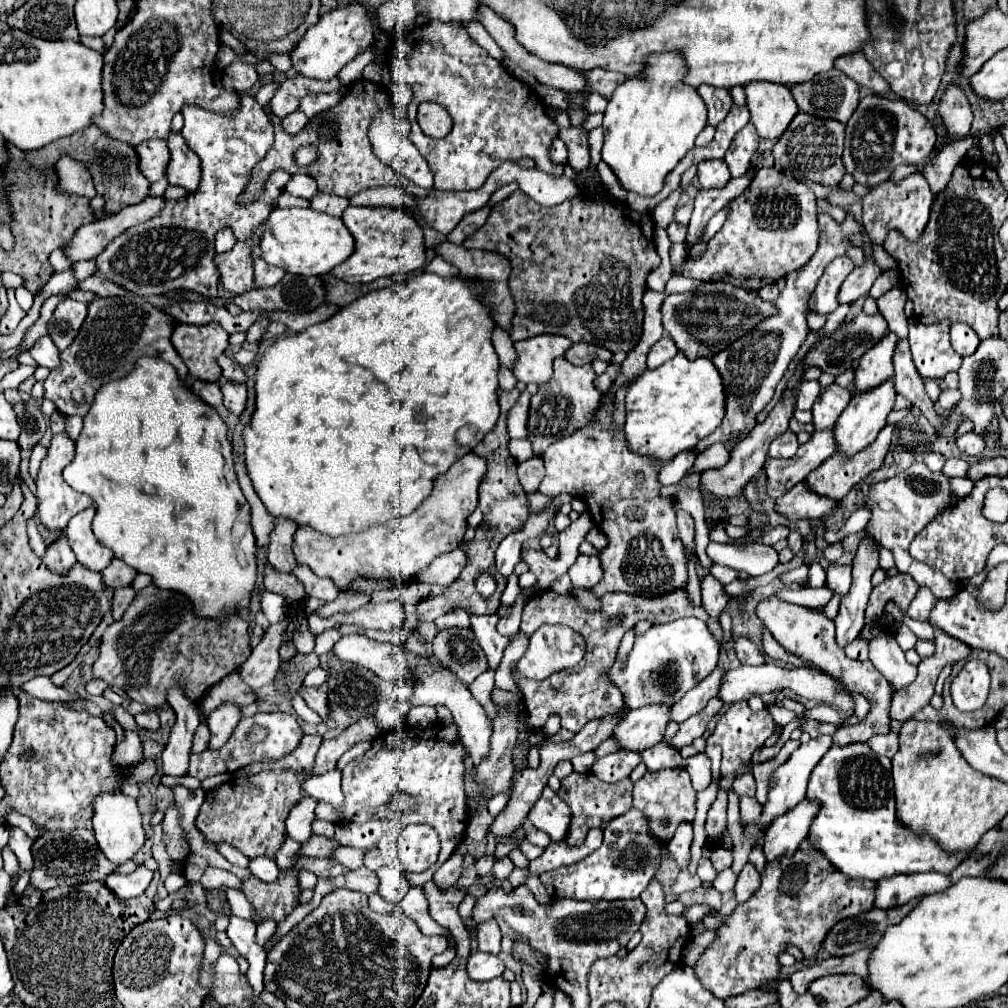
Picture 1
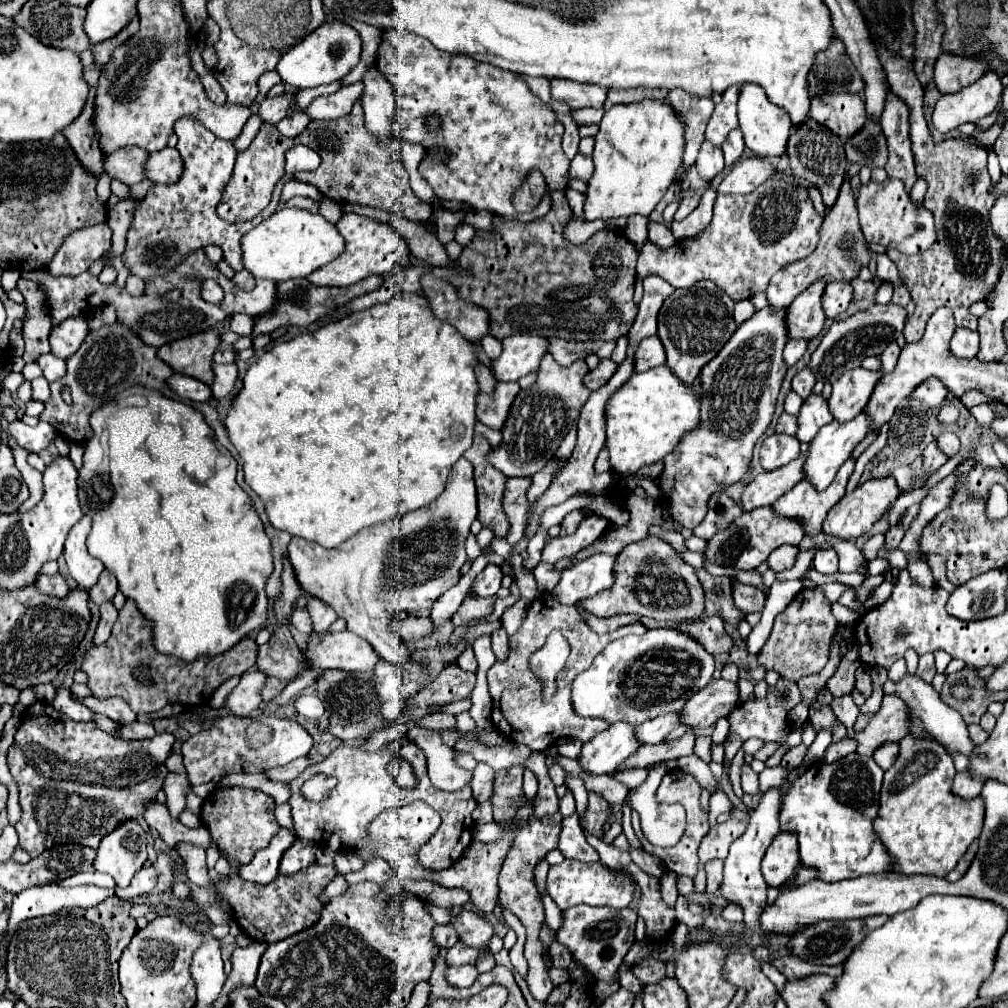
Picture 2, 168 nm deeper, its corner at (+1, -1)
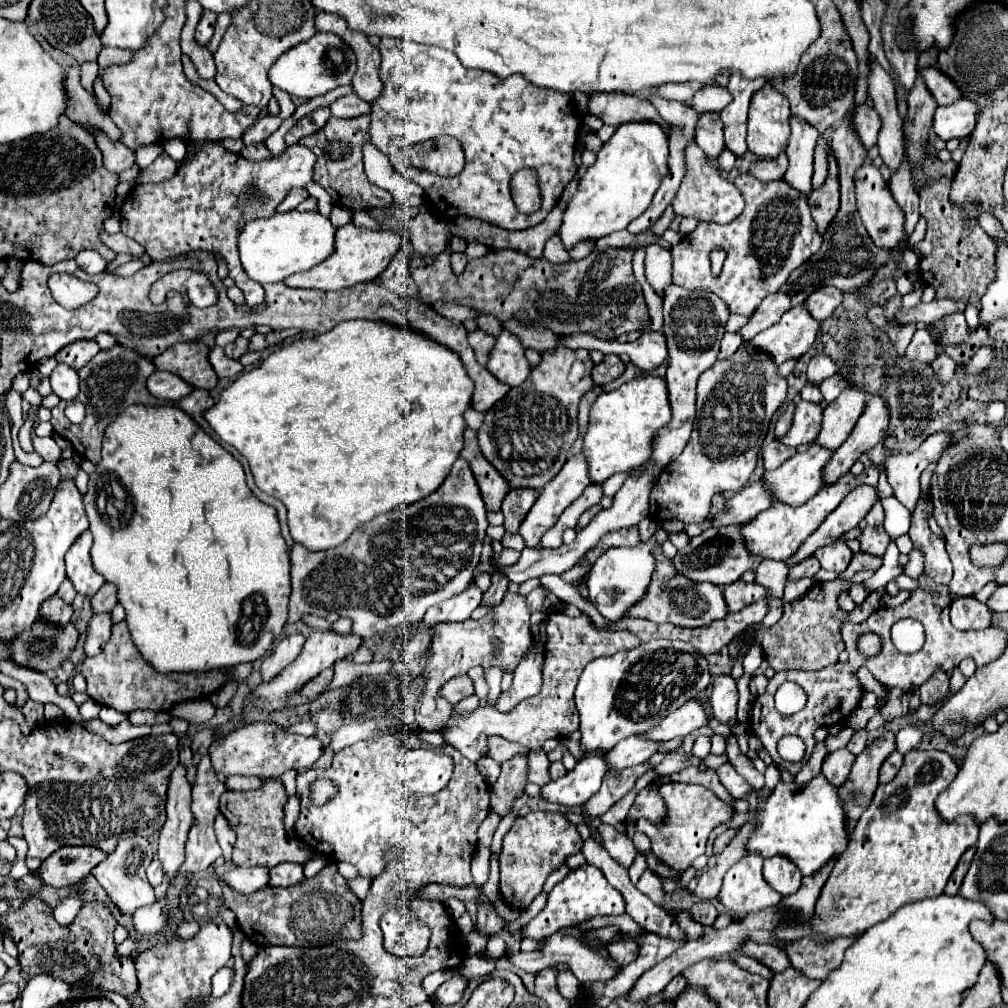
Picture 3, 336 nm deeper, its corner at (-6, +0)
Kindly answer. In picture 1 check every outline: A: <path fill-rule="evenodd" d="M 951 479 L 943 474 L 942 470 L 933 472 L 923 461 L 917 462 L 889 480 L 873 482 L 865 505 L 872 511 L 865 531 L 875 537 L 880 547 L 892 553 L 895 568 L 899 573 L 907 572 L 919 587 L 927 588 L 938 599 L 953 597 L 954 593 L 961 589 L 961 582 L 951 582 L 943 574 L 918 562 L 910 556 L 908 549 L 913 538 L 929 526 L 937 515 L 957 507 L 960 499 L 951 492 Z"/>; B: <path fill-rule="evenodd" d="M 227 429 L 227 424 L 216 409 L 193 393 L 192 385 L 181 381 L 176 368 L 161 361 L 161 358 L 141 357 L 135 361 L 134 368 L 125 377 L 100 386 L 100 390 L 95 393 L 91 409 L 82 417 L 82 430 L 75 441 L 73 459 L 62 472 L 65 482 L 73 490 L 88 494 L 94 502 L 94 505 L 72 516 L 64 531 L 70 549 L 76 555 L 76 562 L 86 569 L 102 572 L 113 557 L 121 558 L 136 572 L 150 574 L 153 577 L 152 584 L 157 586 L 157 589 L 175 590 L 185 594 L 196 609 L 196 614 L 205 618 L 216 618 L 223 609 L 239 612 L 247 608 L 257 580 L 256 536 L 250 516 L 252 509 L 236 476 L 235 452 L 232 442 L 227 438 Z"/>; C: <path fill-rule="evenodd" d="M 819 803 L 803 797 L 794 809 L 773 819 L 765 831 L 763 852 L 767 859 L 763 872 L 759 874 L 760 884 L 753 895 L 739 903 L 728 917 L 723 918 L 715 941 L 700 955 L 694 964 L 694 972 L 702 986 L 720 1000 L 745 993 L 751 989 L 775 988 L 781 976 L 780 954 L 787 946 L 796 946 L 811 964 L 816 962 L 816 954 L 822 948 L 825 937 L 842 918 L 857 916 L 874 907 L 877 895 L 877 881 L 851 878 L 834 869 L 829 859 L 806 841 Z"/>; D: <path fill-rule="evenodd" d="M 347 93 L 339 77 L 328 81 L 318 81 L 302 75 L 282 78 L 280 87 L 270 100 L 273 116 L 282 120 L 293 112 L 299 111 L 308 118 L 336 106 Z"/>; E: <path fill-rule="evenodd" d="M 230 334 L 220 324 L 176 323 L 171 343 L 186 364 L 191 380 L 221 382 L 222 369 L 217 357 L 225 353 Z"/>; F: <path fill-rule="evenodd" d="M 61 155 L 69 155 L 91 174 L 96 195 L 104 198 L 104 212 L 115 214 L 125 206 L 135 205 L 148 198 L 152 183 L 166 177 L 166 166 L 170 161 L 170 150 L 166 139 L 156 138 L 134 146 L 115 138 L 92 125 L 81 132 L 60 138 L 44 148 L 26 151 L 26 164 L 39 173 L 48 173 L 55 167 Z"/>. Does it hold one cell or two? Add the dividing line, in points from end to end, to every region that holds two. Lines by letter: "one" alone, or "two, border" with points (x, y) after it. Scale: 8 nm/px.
A: one
B: two, border (94, 505), (96, 511), (92, 517), (92, 534), (108, 547), (114, 556)
C: two, border (805, 841), (790, 856), (780, 856), (774, 860), (767, 861)
D: two, border (343, 87), (336, 91), (308, 93), (298, 103), (298, 108)
E: one
F: two, border (136, 147), (135, 151), (140, 171), (152, 182)

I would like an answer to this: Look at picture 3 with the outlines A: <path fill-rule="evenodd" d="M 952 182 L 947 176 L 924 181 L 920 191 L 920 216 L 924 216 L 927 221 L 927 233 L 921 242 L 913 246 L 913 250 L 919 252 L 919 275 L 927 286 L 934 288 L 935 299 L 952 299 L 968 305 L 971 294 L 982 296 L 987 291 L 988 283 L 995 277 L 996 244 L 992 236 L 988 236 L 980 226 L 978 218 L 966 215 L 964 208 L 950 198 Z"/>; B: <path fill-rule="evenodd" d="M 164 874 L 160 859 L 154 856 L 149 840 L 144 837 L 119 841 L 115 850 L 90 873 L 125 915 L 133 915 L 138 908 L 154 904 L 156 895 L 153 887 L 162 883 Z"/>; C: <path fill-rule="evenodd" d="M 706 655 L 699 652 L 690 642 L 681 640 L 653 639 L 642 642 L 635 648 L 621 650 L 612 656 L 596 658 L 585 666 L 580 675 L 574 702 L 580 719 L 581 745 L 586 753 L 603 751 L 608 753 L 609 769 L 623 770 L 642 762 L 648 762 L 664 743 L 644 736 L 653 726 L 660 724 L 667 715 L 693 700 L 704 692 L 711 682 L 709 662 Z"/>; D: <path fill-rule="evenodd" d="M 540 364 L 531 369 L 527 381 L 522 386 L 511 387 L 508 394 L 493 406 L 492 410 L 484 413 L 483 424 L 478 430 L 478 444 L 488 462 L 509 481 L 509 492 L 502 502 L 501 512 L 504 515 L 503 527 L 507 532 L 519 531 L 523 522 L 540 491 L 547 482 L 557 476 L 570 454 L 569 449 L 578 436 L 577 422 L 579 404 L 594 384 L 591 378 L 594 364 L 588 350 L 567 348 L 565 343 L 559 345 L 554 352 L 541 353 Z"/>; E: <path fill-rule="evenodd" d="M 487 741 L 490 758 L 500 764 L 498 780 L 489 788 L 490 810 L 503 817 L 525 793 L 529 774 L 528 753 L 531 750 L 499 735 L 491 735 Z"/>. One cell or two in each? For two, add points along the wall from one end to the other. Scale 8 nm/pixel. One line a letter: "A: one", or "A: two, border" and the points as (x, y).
A: one
B: two, border (155, 856), (145, 871), (146, 880), (152, 887)
C: two, border (643, 733), (632, 733), (623, 738), (608, 753)
D: two, border (510, 489), (512, 487), (535, 487), (539, 491)
E: two, border (527, 753), (514, 753), (500, 764)

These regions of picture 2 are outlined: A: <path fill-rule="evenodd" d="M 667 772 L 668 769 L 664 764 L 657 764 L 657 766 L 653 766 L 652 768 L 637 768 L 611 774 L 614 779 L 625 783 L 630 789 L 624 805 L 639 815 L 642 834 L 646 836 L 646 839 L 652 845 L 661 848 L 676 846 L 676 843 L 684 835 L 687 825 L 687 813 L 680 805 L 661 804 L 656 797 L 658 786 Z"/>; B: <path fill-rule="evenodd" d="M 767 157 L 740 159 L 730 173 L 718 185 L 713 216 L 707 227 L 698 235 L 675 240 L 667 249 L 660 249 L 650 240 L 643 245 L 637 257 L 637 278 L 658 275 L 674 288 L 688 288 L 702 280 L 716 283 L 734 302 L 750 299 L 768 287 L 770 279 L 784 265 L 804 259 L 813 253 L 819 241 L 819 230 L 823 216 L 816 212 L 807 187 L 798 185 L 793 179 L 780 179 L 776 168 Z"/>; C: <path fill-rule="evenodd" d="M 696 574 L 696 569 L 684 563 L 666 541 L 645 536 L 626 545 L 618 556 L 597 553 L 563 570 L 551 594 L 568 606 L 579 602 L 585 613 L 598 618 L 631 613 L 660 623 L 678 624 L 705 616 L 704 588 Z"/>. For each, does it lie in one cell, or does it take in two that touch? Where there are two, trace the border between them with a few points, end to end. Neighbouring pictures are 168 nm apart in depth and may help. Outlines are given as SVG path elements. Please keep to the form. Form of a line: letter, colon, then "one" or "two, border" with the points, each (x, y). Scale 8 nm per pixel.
A: two, border (648, 768), (647, 777), (638, 786), (630, 790)
B: two, border (777, 175), (772, 175), (747, 193), (717, 194)
C: two, border (617, 556), (614, 563), (612, 586), (592, 596), (583, 598), (579, 602)

